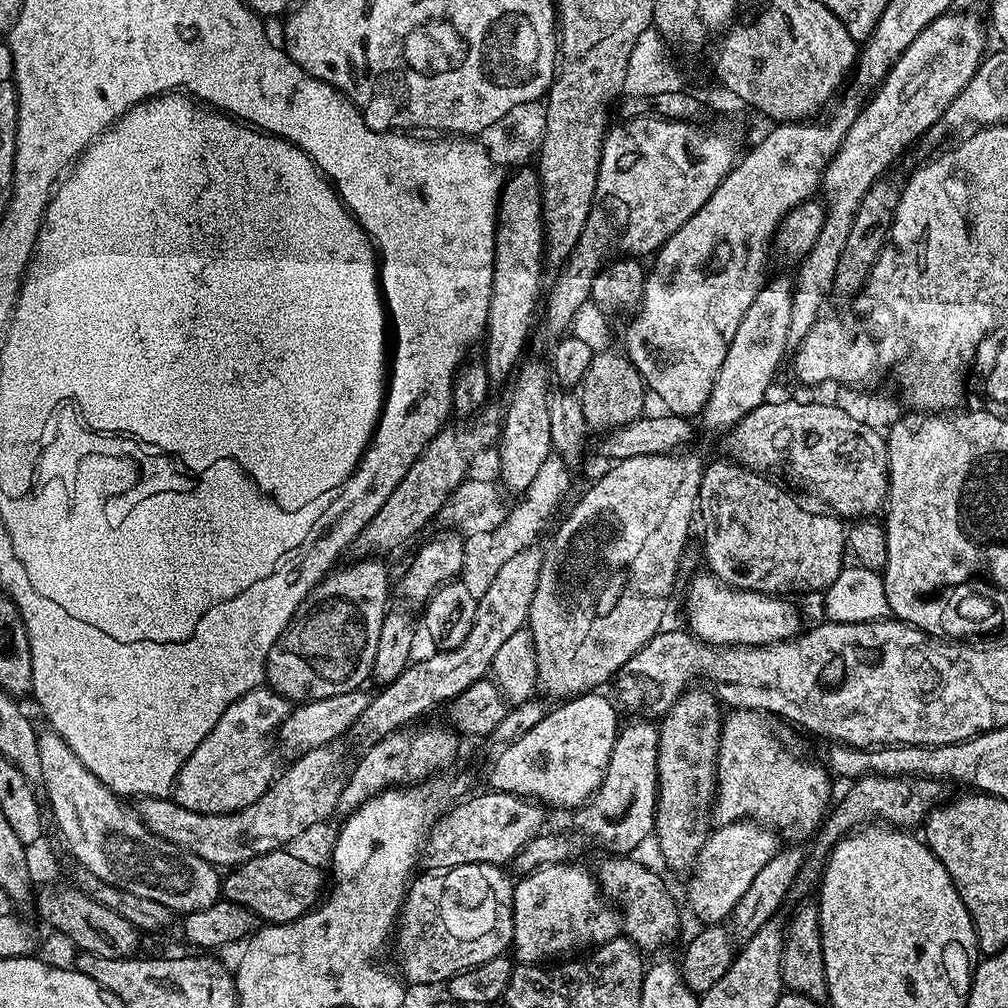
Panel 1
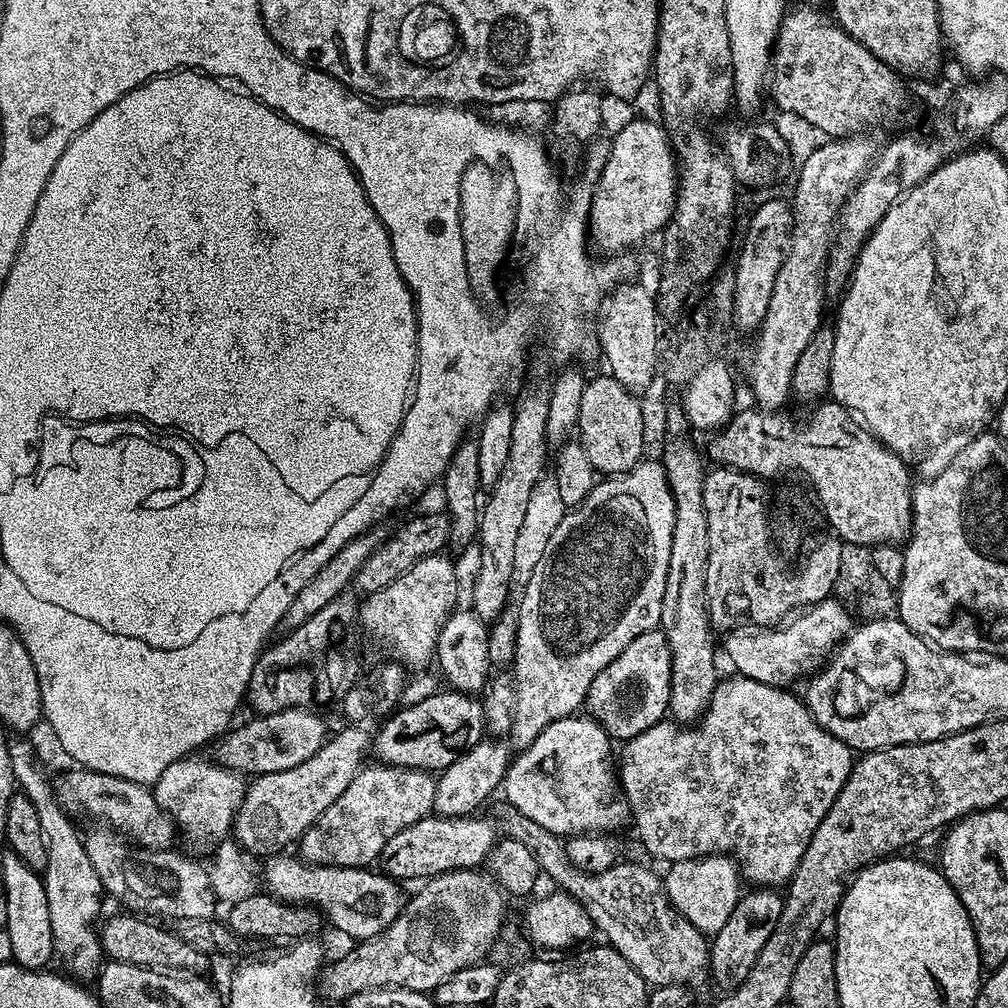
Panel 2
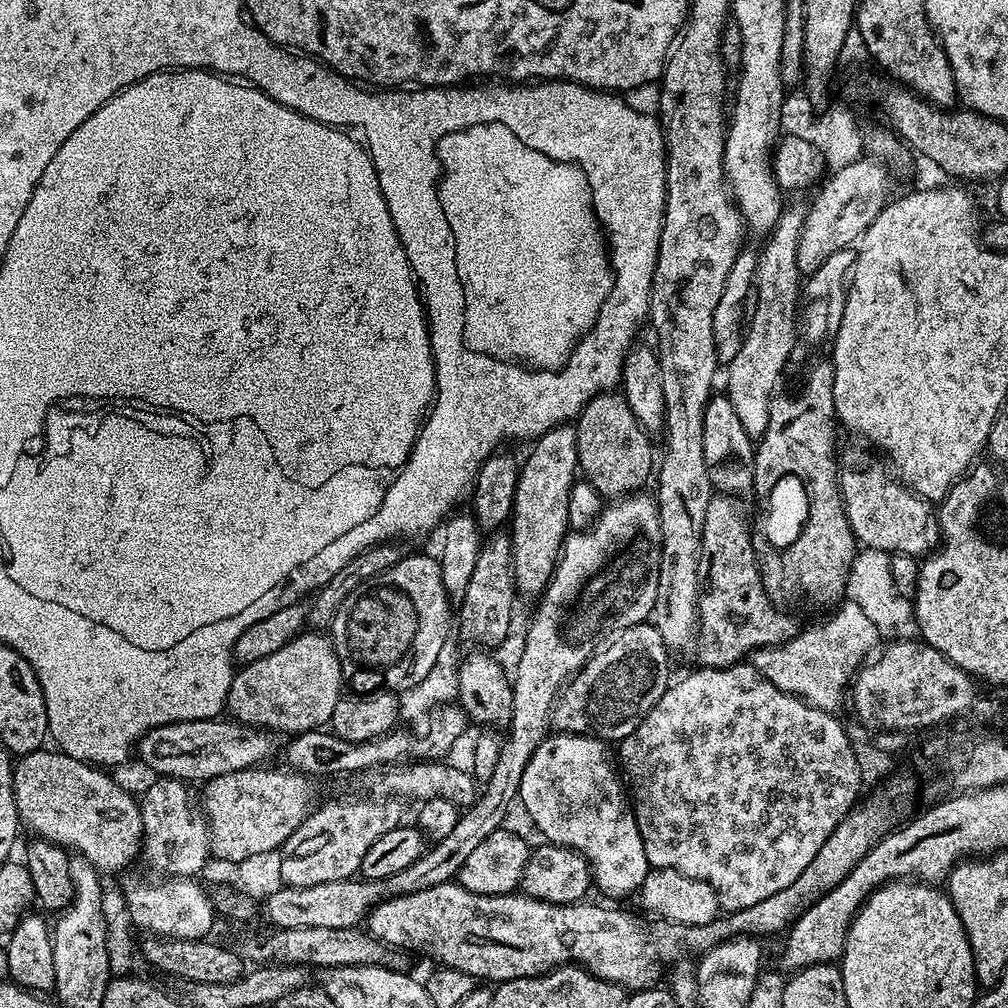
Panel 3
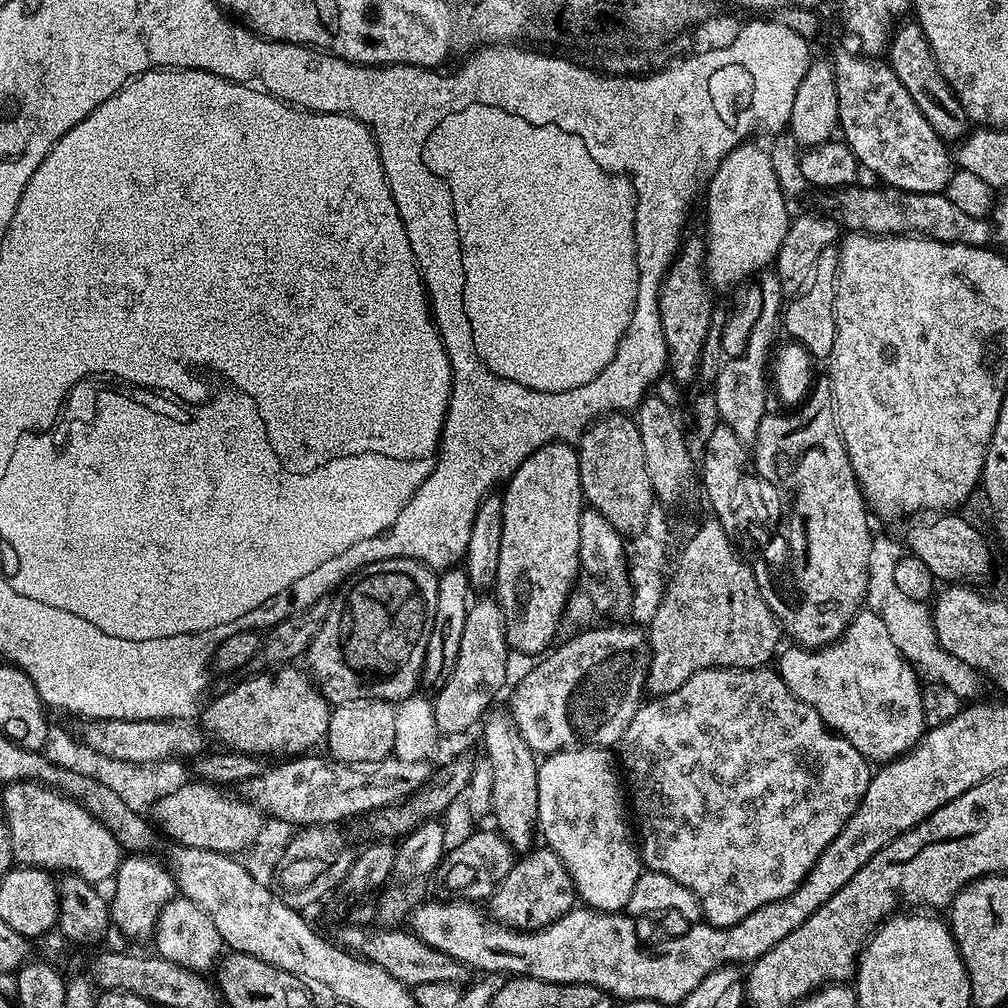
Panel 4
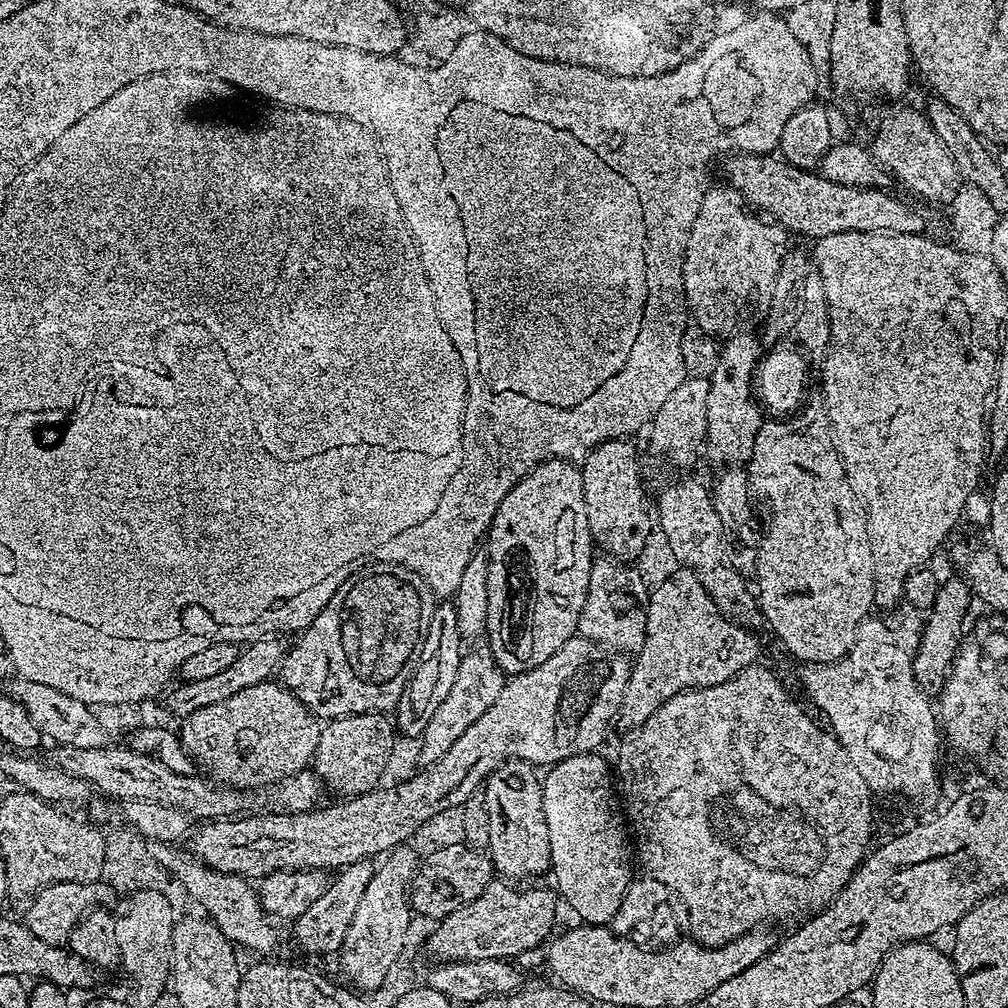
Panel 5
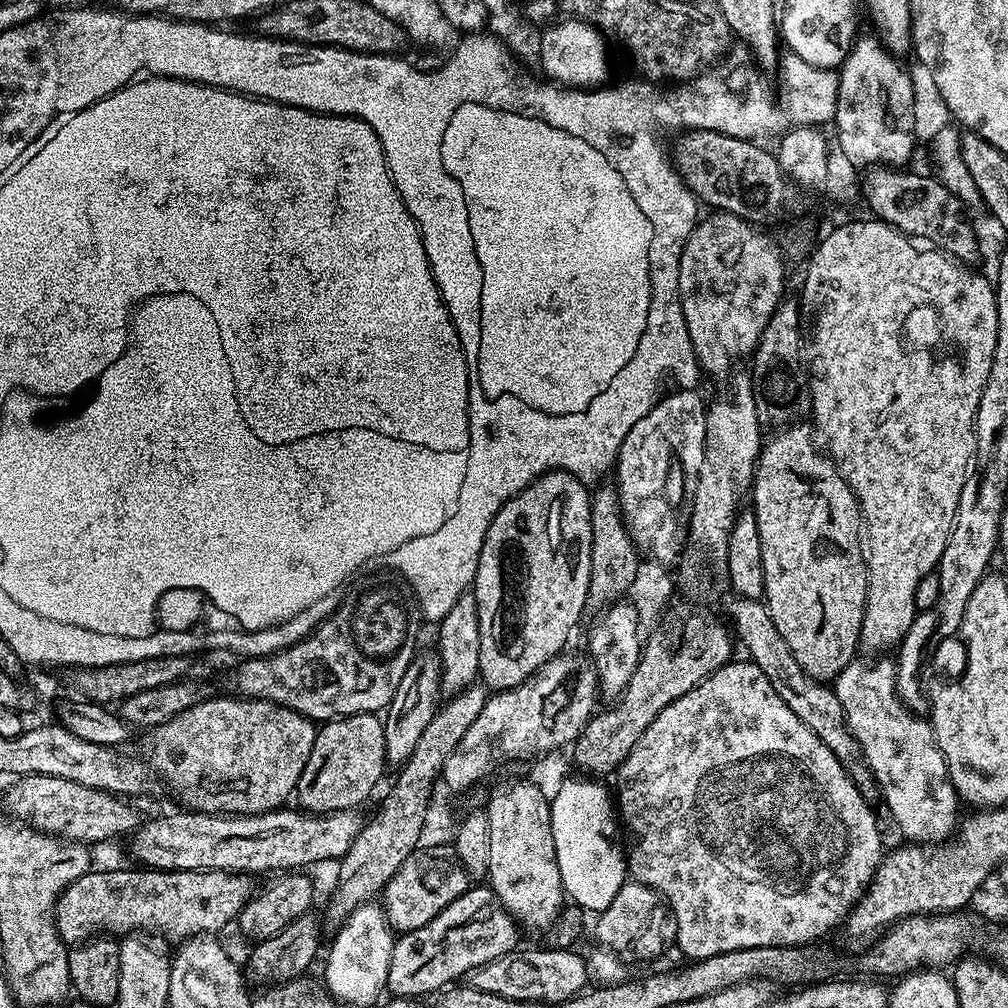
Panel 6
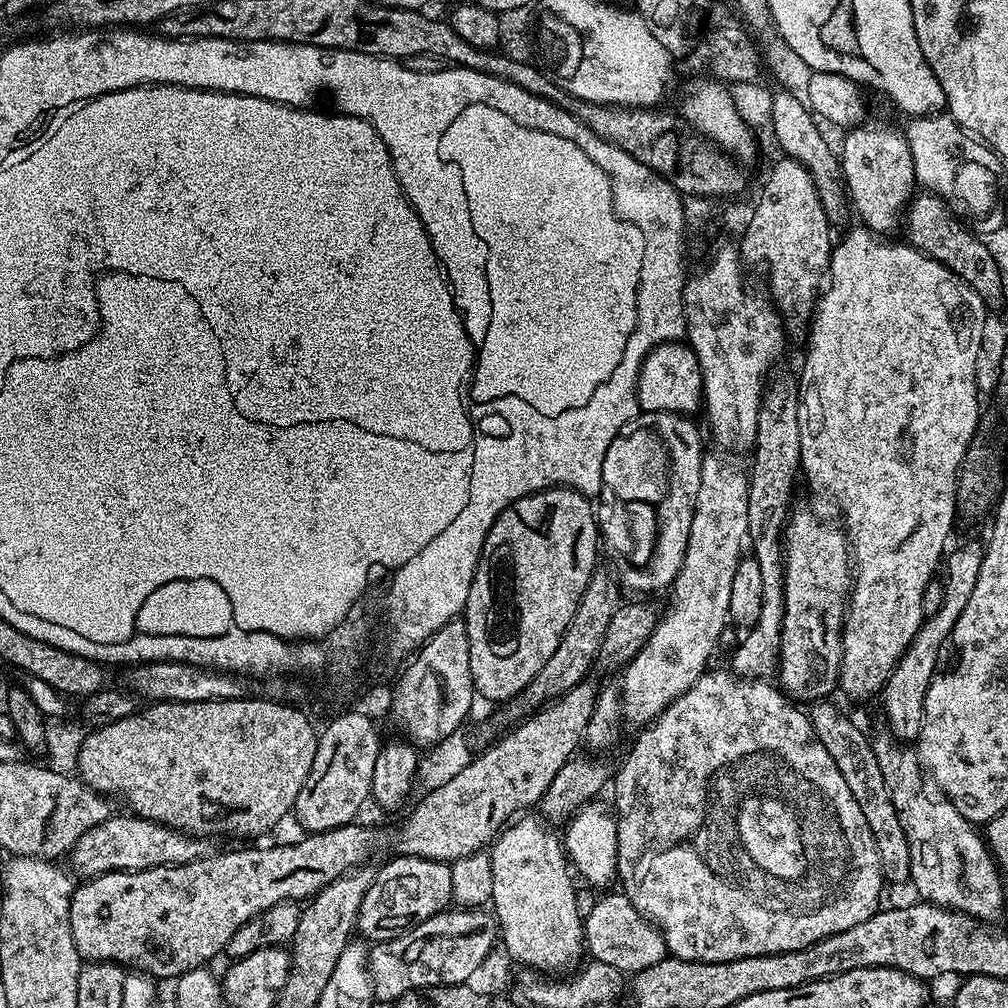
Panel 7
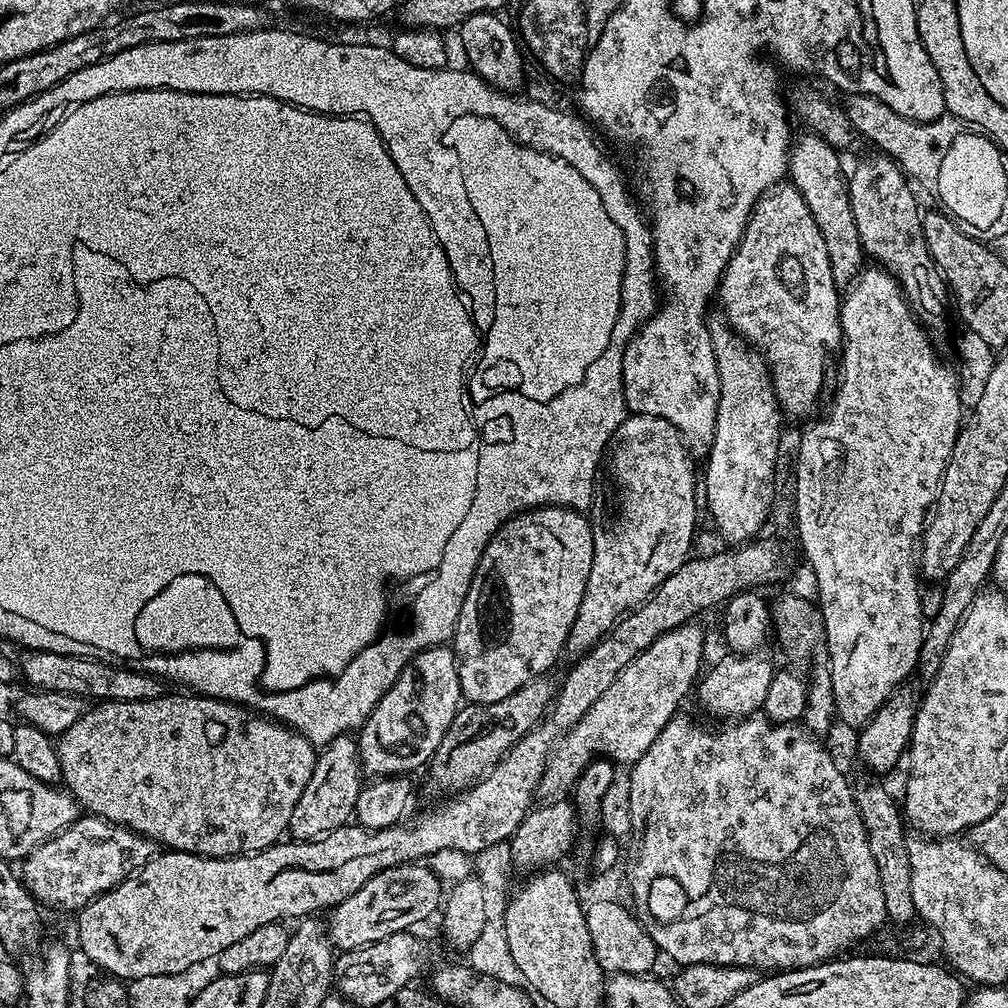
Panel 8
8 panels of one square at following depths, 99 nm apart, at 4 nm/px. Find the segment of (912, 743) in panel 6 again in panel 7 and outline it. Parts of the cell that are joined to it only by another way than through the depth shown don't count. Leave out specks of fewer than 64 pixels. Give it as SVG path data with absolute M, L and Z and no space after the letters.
M891 734L883 735L872 740L872 749L878 758L878 766L882 766L882 778L886 778L886 790L890 790L894 810L898 810L898 822L902 822L902 830L906 830L906 846L910 846L910 884L916 887L920 895L917 897L921 901L937 904L940 908L949 908L976 922L996 922L1004 912L1004 884L1000 881L1001 869L983 835L948 799L935 800L928 796L924 789L926 773L920 766L915 747L897 740Z

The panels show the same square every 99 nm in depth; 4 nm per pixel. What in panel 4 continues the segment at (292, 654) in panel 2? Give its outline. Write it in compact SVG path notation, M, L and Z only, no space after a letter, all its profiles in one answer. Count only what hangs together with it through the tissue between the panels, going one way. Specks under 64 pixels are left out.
M285 666L249 675L247 677L249 680L234 685L229 692L224 692L221 696L214 697L208 705L207 703L203 705L198 716L199 727L205 733L212 732L213 738L220 743L217 745L233 752L245 752L261 758L269 758L268 756L295 758L309 753L315 749L312 747L319 740L321 743L327 737L330 705L311 679L301 669L300 672L296 666Z

